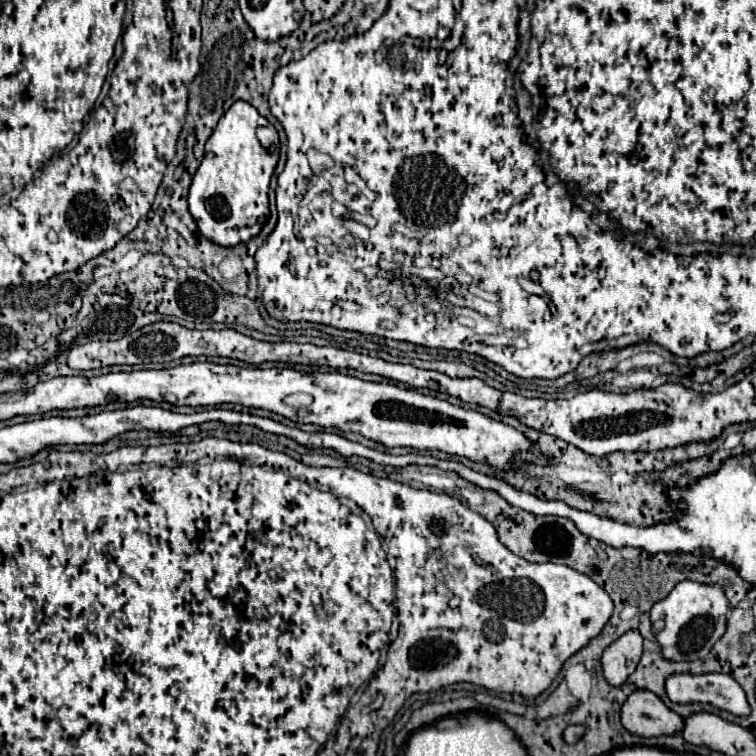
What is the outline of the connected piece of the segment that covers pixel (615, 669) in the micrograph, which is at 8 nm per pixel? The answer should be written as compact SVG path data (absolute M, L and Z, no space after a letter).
M637 629L627 631L617 641L613 641L601 657L603 675L609 685L623 685L627 677L637 669L643 653L643 637Z

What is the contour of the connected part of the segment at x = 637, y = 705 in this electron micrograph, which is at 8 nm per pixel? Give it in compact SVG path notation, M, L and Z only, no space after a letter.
M633 691L621 707L623 727L639 737L671 735L683 729L683 717L673 713L655 693Z

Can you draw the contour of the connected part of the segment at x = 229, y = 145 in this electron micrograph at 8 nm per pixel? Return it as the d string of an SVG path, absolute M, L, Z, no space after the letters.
M235 101L219 119L193 177L189 211L199 231L217 245L235 247L255 237L269 219L269 181L279 161L275 127L247 101Z

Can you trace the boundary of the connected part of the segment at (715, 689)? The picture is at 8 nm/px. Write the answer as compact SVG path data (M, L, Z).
M675 673L665 681L667 697L675 703L711 703L733 715L749 715L749 703L741 685L725 673Z

